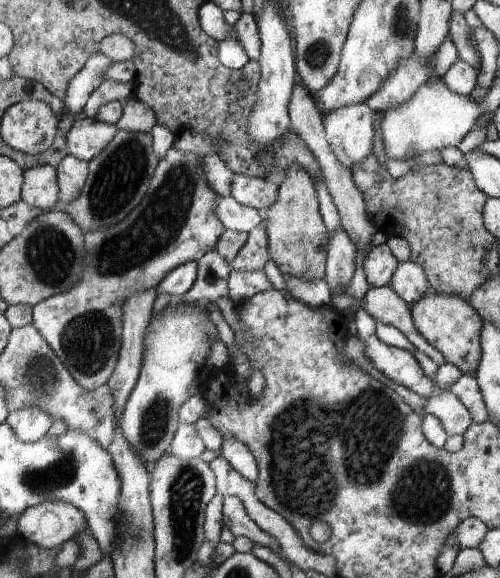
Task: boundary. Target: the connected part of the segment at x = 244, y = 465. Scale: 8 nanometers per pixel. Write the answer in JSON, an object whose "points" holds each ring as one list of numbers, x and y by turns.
{"points":[[223,437,220,457,225,458,237,473,249,481,255,482,258,478,258,465,253,454,237,437]]}

